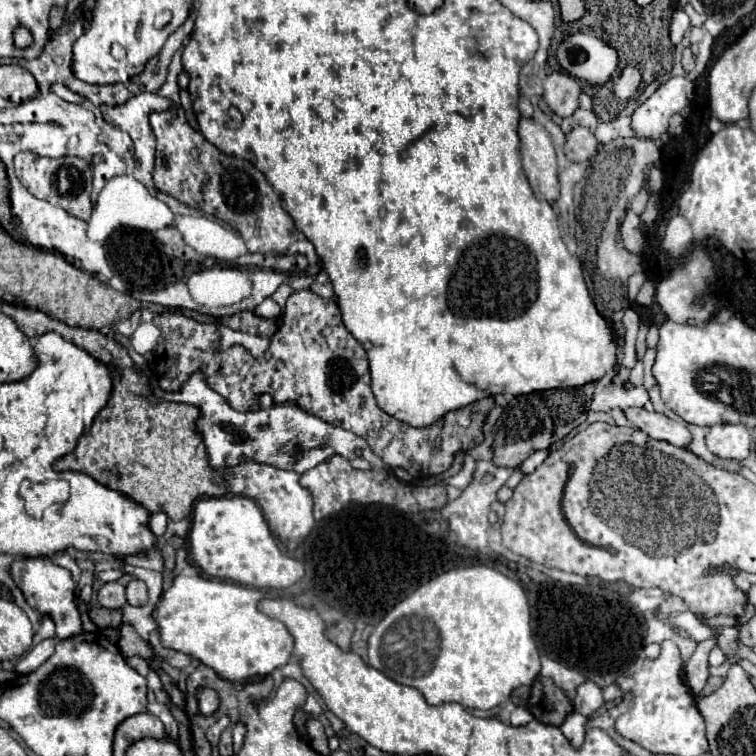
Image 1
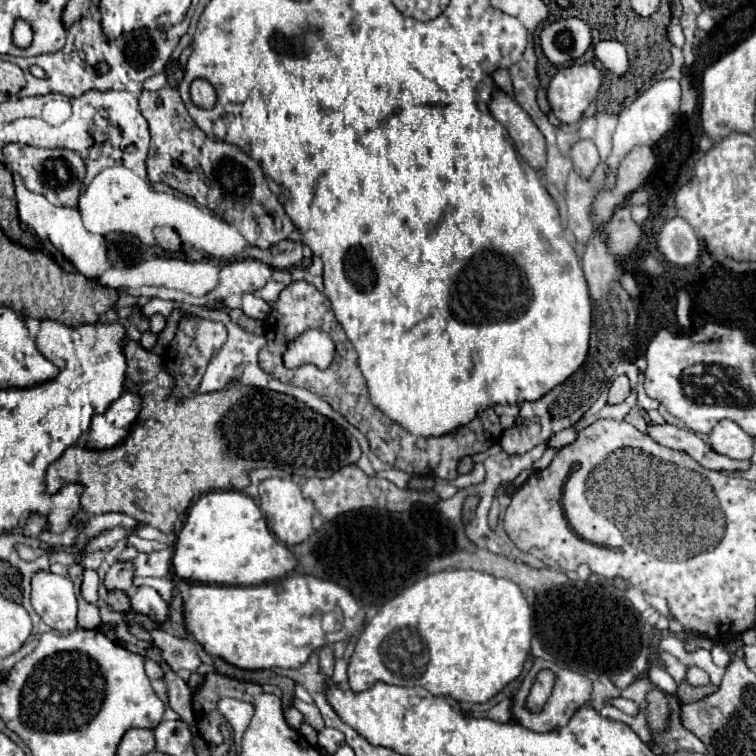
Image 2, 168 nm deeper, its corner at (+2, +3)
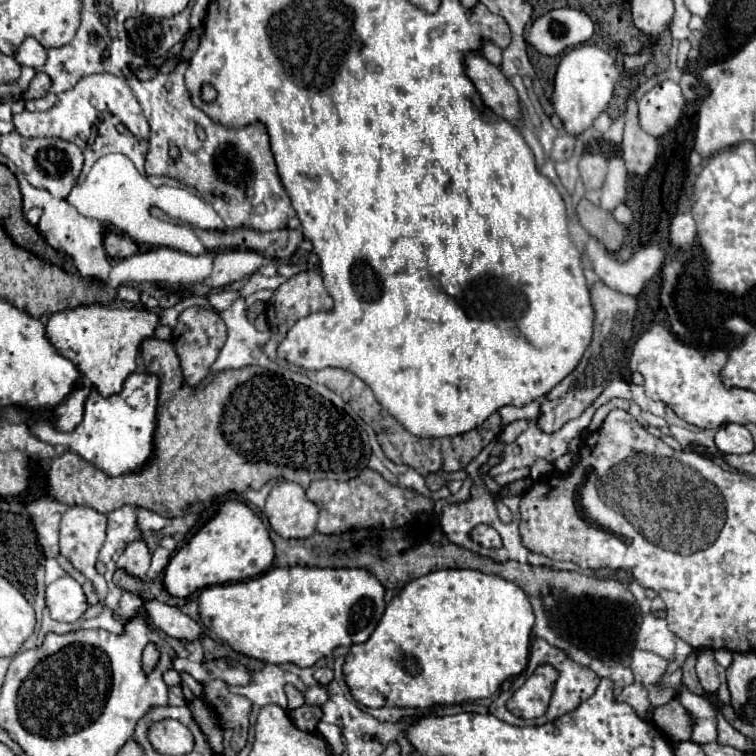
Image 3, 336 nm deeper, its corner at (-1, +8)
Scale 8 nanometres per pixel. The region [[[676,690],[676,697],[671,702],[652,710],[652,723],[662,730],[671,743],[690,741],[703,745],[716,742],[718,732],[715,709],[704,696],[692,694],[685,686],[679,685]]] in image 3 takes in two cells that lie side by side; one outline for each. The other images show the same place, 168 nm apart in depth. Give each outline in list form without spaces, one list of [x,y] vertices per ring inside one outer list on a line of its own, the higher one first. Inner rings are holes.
[[[679,685],[676,690],[677,700],[693,722],[690,742],[700,745],[716,742],[718,732],[715,709],[704,696],[692,694],[685,686]]]
[[[677,697],[664,706],[654,708],[651,721],[662,730],[671,743],[691,739],[693,722]]]

